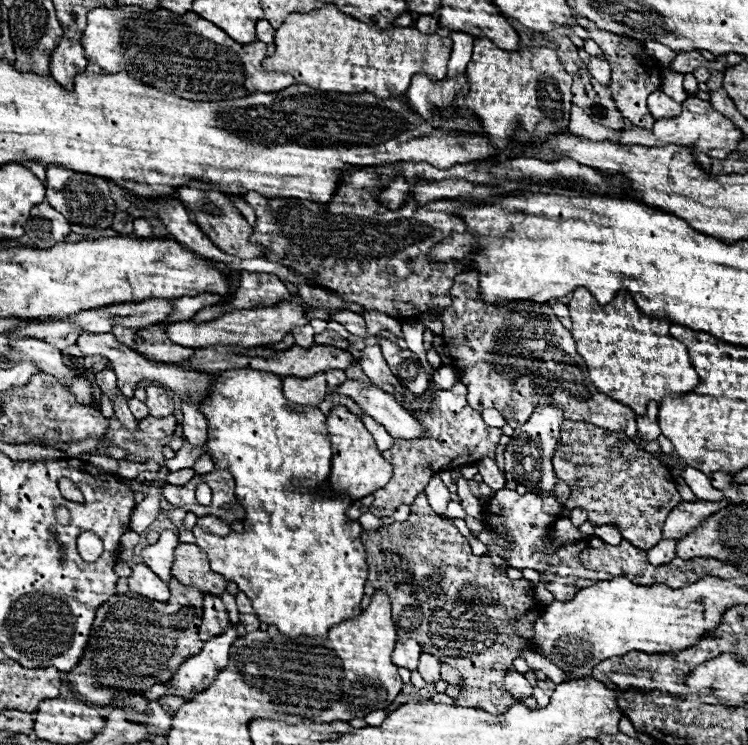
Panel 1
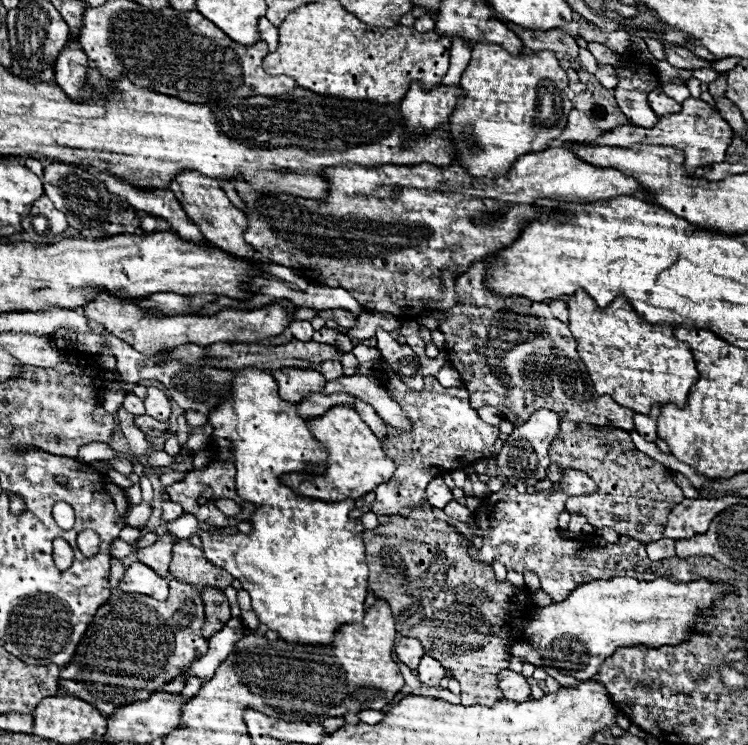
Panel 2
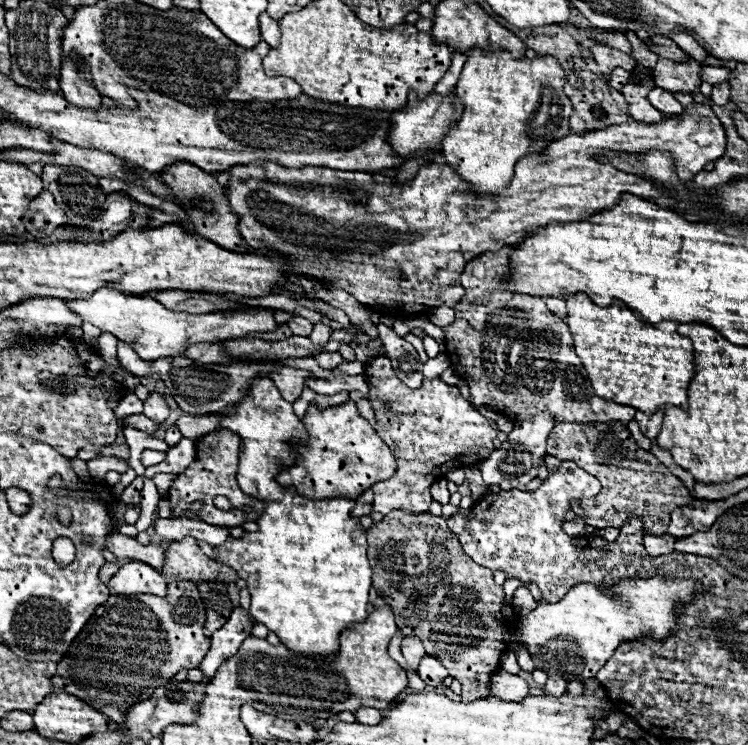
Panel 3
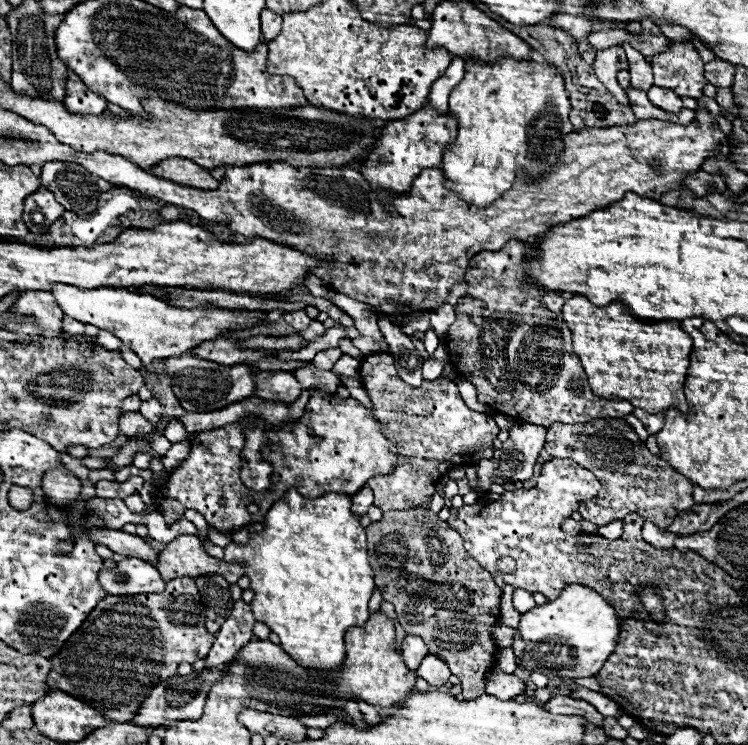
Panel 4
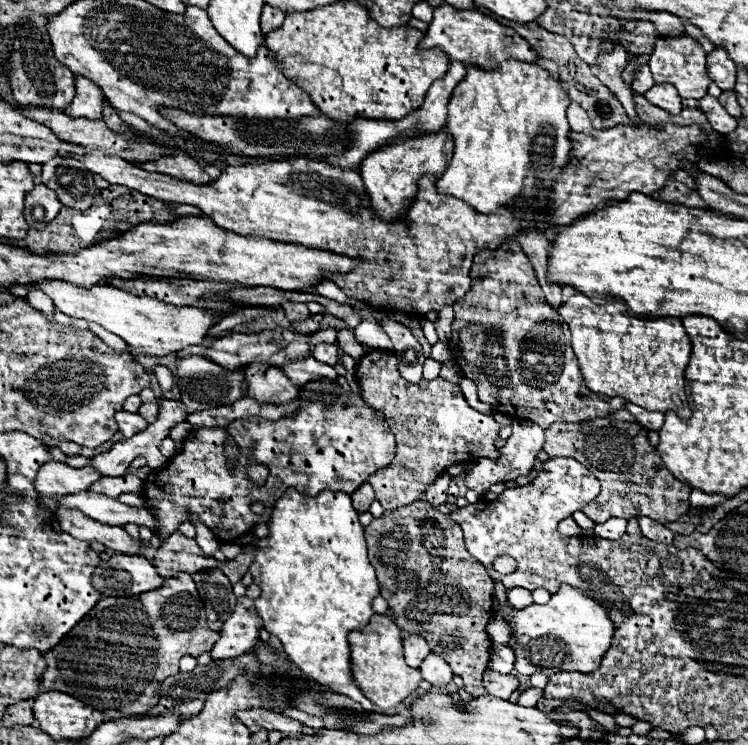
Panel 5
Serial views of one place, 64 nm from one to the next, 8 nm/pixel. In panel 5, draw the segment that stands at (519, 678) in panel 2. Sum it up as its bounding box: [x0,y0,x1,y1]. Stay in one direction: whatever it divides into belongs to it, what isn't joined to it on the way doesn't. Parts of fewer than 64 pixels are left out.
[484,670,518,700]

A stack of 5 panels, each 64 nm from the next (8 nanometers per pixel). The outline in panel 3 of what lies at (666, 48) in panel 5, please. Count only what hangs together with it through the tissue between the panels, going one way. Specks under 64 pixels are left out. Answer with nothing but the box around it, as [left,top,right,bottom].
[654,58,702,94]

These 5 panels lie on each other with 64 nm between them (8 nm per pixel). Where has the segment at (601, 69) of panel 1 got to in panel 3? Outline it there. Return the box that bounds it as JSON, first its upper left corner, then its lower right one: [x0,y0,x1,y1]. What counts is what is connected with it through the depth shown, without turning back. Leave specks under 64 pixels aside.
[610,68,630,90]

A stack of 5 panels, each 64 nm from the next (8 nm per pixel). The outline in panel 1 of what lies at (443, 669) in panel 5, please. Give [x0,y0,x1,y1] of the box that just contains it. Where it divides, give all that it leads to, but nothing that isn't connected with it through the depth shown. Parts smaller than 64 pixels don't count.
[418,652,440,682]

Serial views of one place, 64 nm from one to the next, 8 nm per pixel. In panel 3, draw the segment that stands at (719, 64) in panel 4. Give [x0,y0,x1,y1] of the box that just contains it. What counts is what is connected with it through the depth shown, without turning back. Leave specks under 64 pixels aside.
[700,66,730,84]

